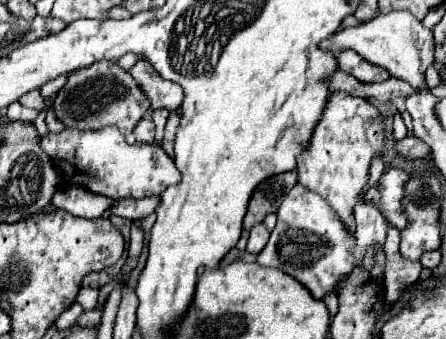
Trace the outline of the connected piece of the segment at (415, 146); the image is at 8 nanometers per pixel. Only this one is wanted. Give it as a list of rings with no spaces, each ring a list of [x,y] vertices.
[[[406,136],[396,144],[396,152],[404,158],[424,158],[428,154],[428,144],[416,136]]]

